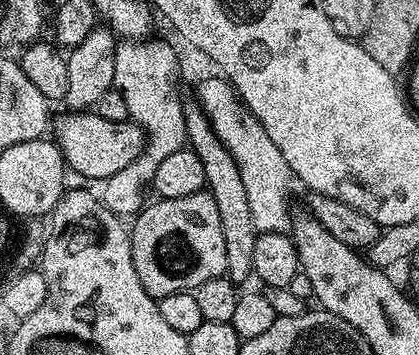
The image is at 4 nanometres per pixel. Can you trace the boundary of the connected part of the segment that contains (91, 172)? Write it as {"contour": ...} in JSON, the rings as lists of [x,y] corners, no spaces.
{"contour":[[[65,112],[54,122],[56,135],[54,141],[64,153],[67,169],[84,178],[103,180],[114,176],[114,172],[122,172],[126,164],[130,164],[143,152],[146,134],[135,122],[115,122],[102,120],[95,112]]]}

